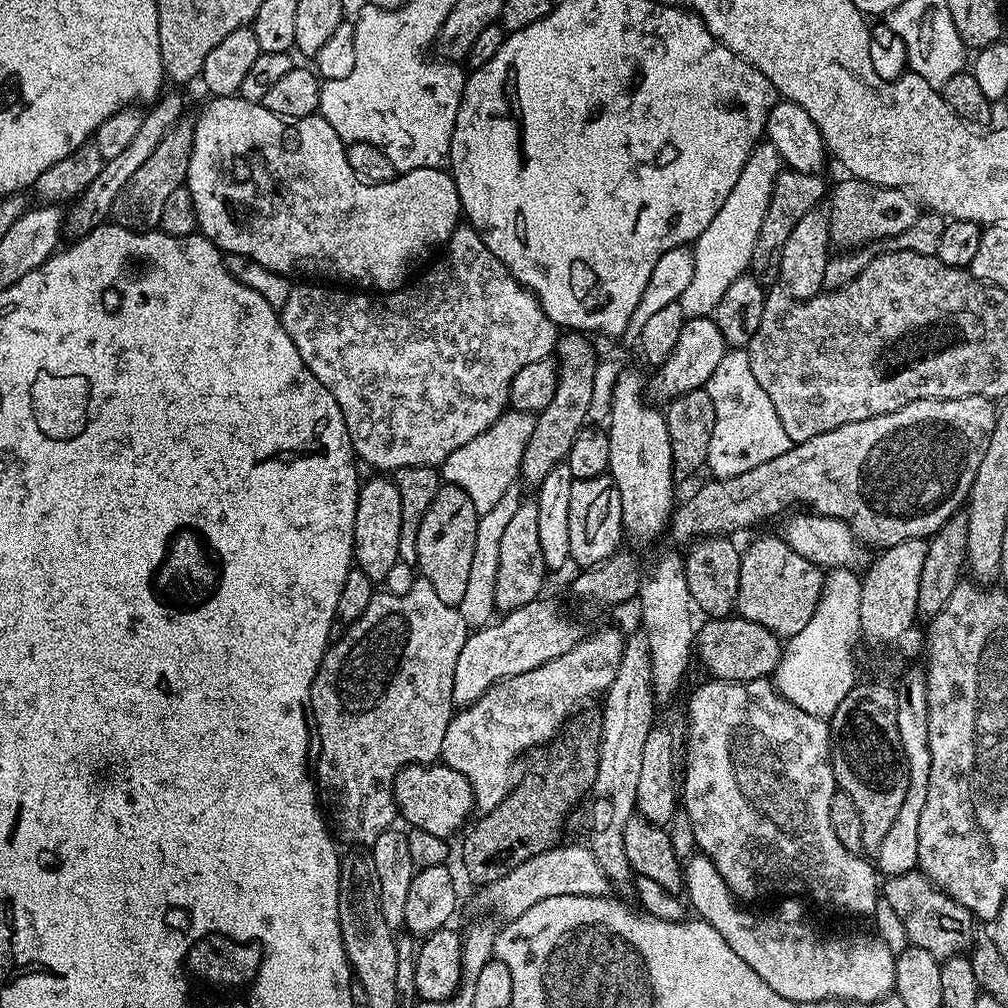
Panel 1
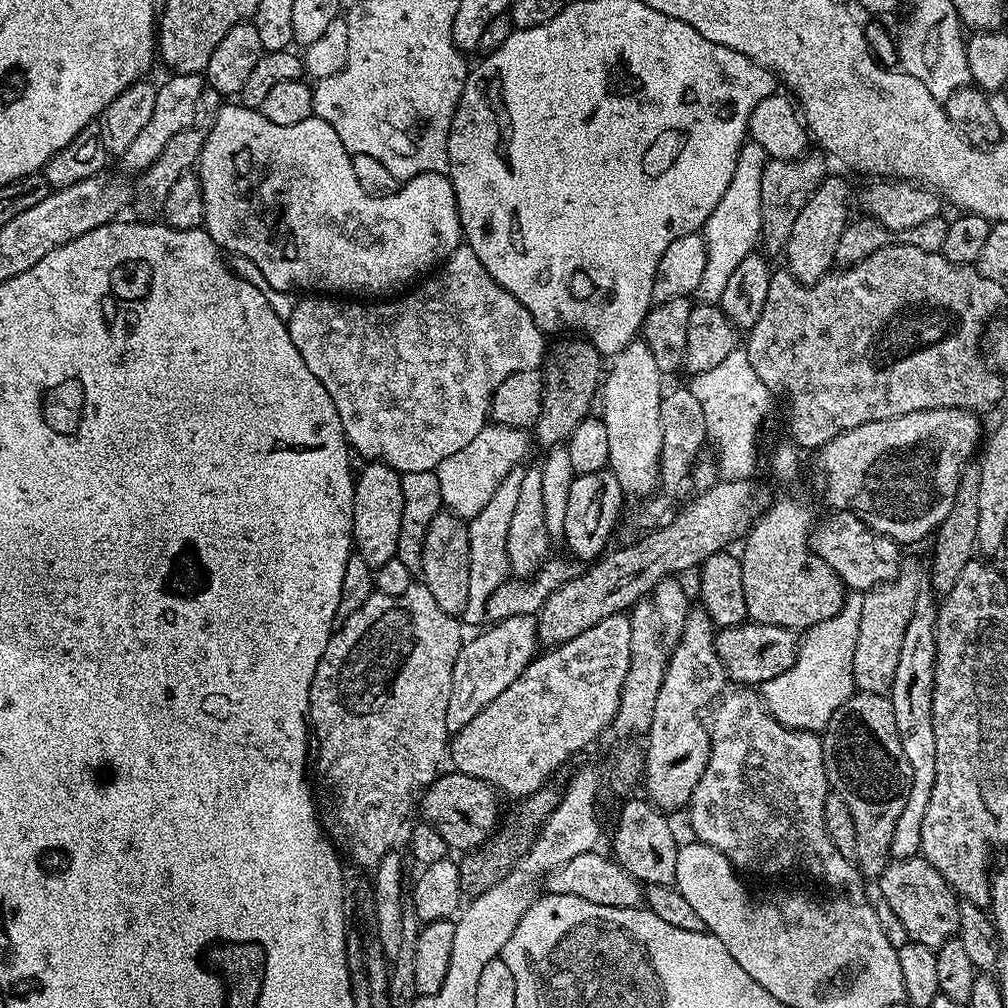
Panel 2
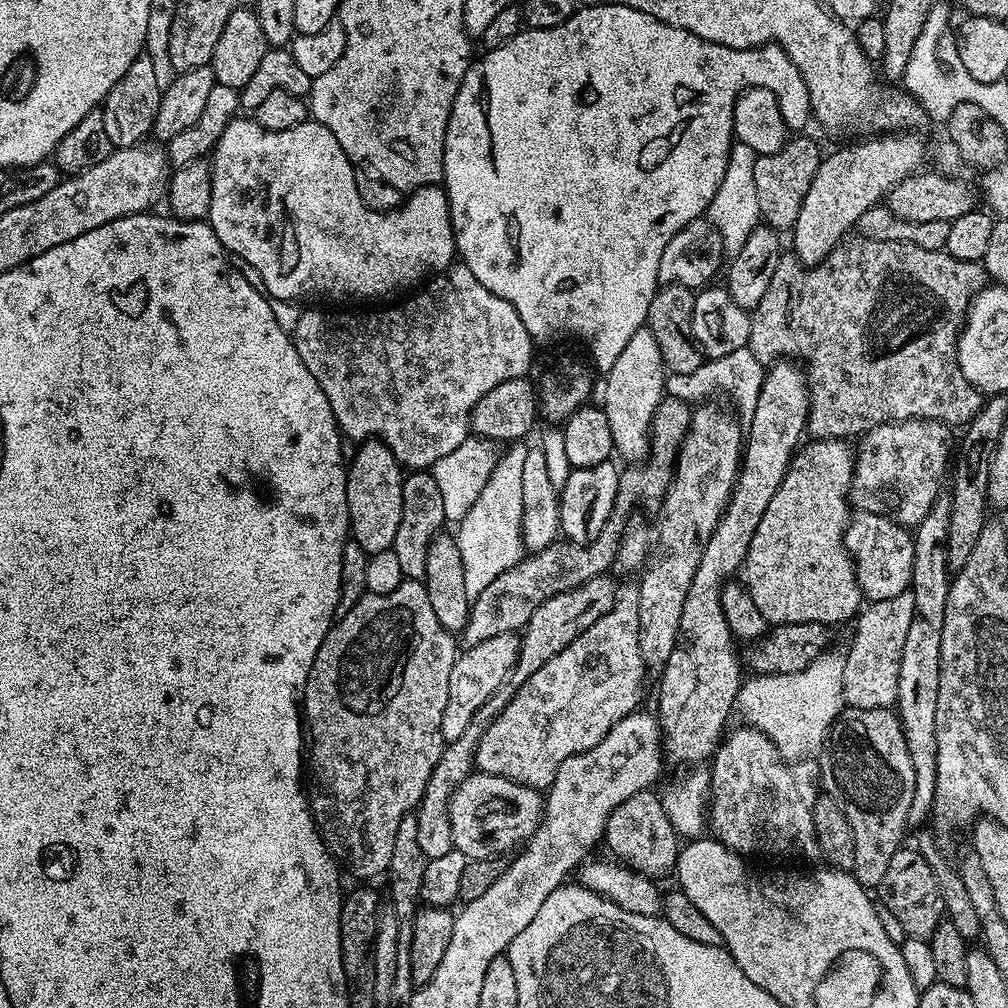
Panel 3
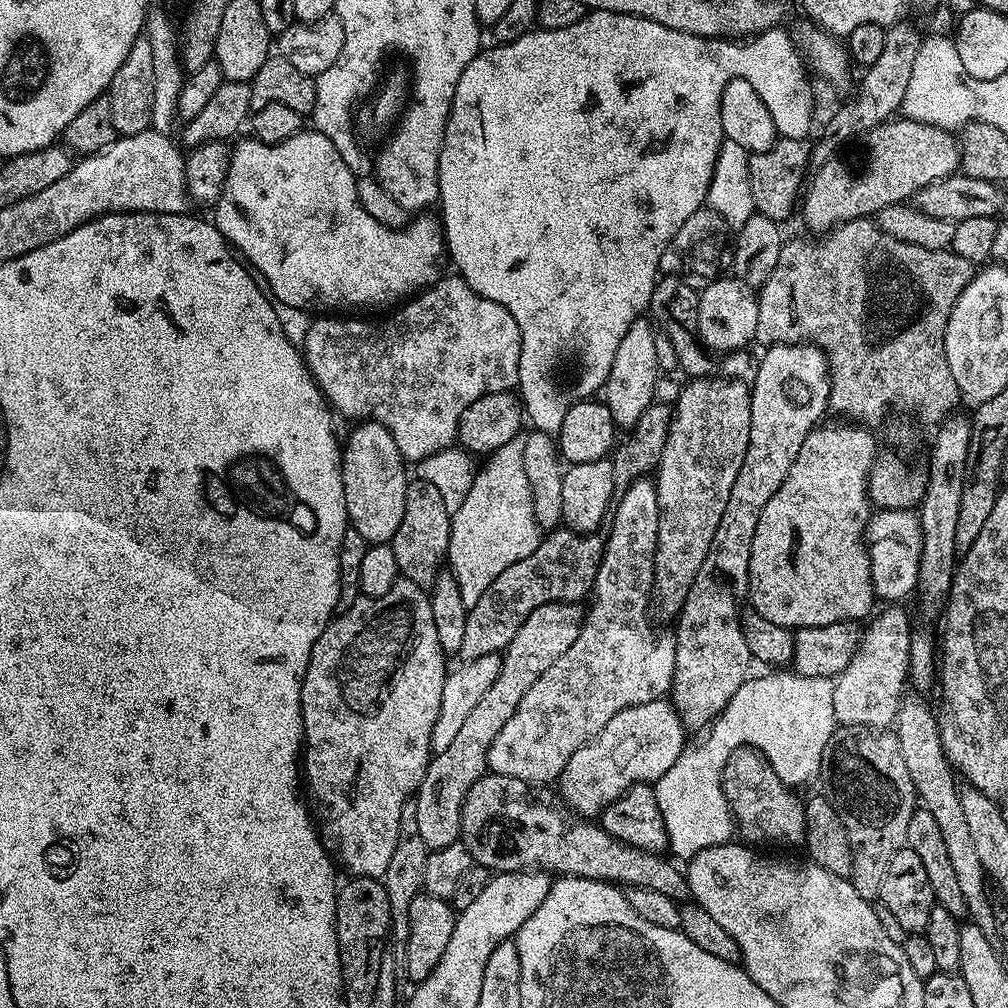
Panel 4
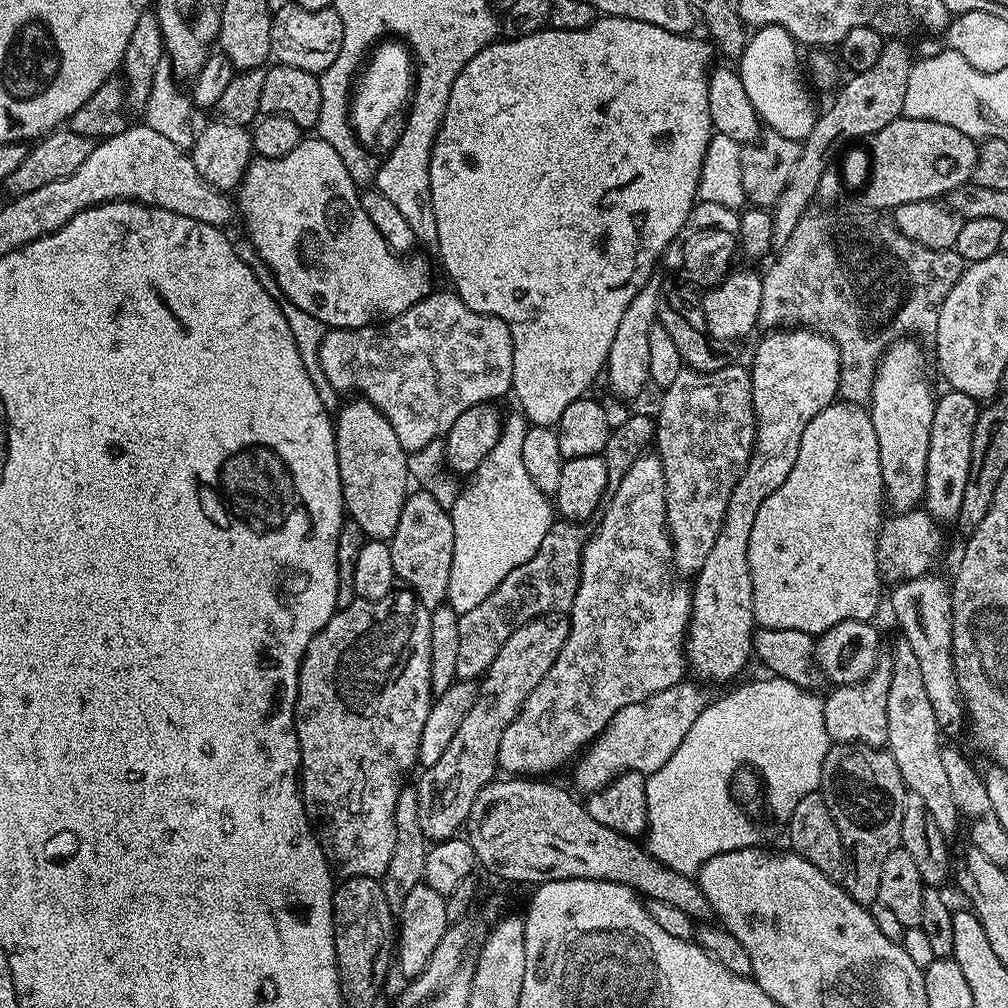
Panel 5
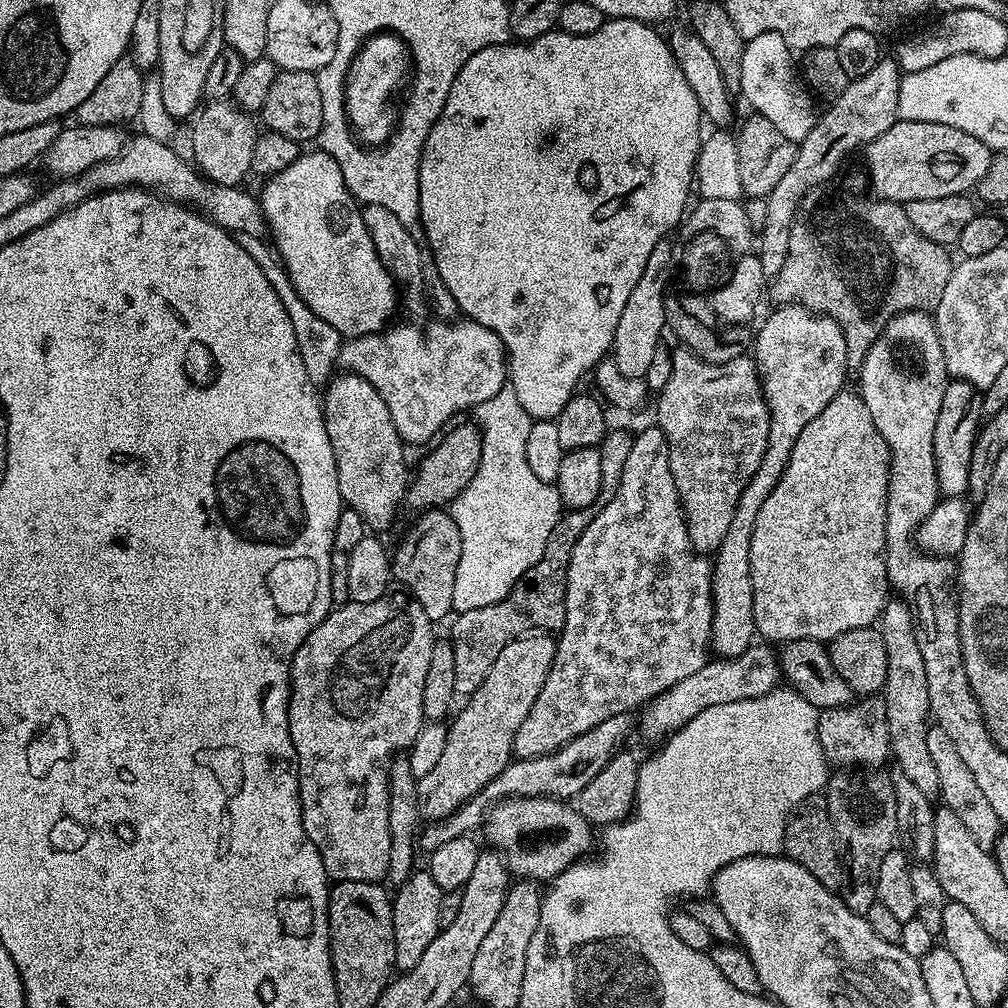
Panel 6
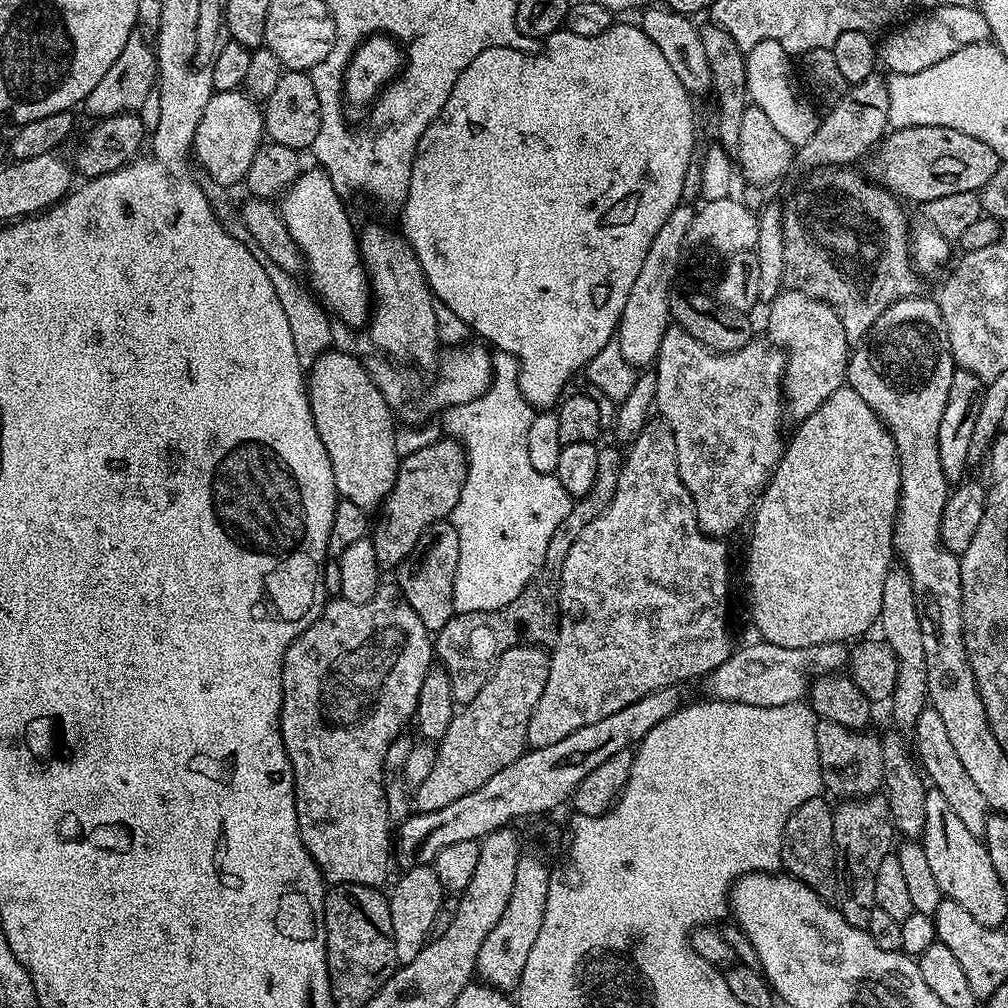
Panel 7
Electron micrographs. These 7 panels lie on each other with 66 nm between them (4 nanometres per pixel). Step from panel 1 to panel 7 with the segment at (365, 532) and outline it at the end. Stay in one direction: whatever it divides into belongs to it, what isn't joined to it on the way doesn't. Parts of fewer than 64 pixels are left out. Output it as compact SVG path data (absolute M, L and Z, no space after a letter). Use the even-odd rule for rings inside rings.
M329 350L321 354L310 365L306 383L310 410L314 414L314 426L318 430L318 438L322 438L326 446L326 454L332 463L337 493L343 499L354 502L354 506L359 508L379 509L394 486L402 459L396 449L398 424L392 421L392 405L386 402L386 398L380 393L380 387L373 382L372 375L362 360L360 364L359 358L351 356L348 352Z

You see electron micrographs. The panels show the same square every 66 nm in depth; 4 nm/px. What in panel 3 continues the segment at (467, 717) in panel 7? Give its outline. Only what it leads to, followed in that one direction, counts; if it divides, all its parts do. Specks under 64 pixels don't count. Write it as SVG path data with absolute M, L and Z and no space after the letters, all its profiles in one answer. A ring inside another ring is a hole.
M608 574L595 576L590 578L590 582L574 590L554 594L554 598L546 598L546 602L542 602L542 606L538 606L538 610L530 614L520 636L520 653L516 664L512 667L512 673L508 675L507 682L480 707L474 718L470 718L470 726L466 726L466 731L461 736L447 741L438 766L434 766L434 774L430 774L430 782L426 782L424 797L420 799L420 807L415 813L418 822L418 843L427 861L442 858L454 850L454 833L450 830L448 817L448 799L452 797L456 787L467 776L472 775L476 762L476 747L482 734L494 717L508 705L516 689L528 681L530 674L534 674L534 670L540 670L550 658L566 650L566 646L570 646L574 638L590 630L590 626L594 626L598 618L602 618L616 605L618 591L616 592L616 584L610 577Z

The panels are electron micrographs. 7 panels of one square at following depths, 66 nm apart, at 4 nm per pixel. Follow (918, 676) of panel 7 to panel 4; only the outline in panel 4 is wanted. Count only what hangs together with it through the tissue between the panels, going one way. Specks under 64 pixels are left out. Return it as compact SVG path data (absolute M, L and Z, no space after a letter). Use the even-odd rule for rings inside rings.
M905 695L901 699L894 721L894 735L898 738L898 746L902 746L902 758L906 762L906 770L910 770L910 778L914 782L919 803L926 810L930 810L930 814L934 814L938 822L951 865L954 866L955 877L962 886L962 895L971 923L976 924L978 930L982 930L982 934L995 937L998 932L998 919L996 920L996 912L992 909L992 900L988 897L990 884L986 879L982 862L974 850L974 837L970 834L970 825L962 815L961 789L956 788L958 776L944 756L937 713L928 709L923 695L911 695Z

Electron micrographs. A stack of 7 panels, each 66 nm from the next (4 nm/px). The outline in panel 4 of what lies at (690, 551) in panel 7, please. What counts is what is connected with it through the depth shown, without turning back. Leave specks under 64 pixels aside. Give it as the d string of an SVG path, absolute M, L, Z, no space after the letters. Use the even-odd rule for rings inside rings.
M651 479L633 480L627 490L619 493L610 516L612 529L606 532L604 557L600 559L598 574L592 582L592 609L587 609L578 638L574 638L574 646L570 646L570 650L566 650L566 654L562 654L562 658L558 658L558 662L554 662L554 666L526 690L526 694L522 694L522 702L518 702L518 710L514 710L510 722L506 722L506 726L498 730L498 738L490 742L488 767L495 775L518 778L527 784L555 785L566 762L570 762L570 754L593 740L616 712L642 702L659 700L671 693L676 638L671 631L656 633L648 617L648 608L650 612L653 603L659 513L656 485Z

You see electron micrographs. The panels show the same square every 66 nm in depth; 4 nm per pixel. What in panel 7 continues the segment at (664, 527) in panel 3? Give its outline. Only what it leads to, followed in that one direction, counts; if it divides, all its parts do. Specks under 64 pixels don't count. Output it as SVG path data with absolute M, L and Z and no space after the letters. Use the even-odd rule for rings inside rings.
M669 326L662 338L662 346L656 355L654 371L657 374L657 396L654 408L662 417L664 423L670 426L670 430L674 434L674 446L676 447L676 457L678 458L678 478L682 478L686 490L690 490L690 498L694 502L694 510L696 511L700 528L707 536L728 538L728 535L744 519L745 523L753 515L760 499L760 494L763 492L765 484L768 483L768 477L776 469L776 463L780 461L780 454L784 451L786 440L785 437L780 437L780 423L786 420L786 401L782 391L786 357L783 351L777 348L775 344L761 340L760 338L753 338L746 346L742 346L733 352L714 352L702 342L698 342L698 338L694 338L694 334L686 334L686 330Z

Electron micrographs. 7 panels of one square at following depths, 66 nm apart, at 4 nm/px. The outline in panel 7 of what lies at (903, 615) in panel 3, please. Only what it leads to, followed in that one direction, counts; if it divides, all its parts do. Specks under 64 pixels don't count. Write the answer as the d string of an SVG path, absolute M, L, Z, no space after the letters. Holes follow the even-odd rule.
M820 720L819 723L817 723L816 741L818 742L818 766L822 770L822 782L824 783L823 791L827 793L829 797L840 796L836 798L839 798L841 801L846 801L863 798L881 791L884 782L884 779L882 778L882 746L880 745L880 736L876 734L871 736L870 733L871 731L868 730L857 730L855 728L847 728L846 726L838 726L838 722L830 722L829 720Z

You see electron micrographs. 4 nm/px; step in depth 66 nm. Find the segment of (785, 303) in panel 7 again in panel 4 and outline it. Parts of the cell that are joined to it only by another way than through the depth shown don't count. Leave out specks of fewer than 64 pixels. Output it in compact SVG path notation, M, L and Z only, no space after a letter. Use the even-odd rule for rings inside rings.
M801 342L774 344L765 347L763 352L764 357L761 355L756 365L756 376L750 381L750 446L746 450L742 470L738 470L738 478L730 489L726 510L722 510L722 522L718 522L718 530L714 530L710 554L706 554L702 567L698 569L698 578L694 578L694 586L690 586L690 594L686 594L686 602L675 621L676 653L670 703L676 708L676 713L688 730L707 729L716 719L716 715L730 702L730 698L734 698L738 686L742 686L749 679L748 664L753 663L753 658L750 646L746 646L746 638L742 635L742 604L736 601L736 596L743 597L748 590L750 546L754 546L754 530L758 530L758 518L766 507L766 502L770 502L778 486L786 482L786 474L790 474L790 466L794 466L794 458L798 458L798 450L802 450L806 434L810 434L810 430L825 419L824 412L829 411L828 359L821 348Z

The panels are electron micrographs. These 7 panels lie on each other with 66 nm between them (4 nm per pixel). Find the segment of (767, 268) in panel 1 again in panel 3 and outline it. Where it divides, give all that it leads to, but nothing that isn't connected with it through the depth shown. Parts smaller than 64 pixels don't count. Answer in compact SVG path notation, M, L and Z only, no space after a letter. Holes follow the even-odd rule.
M793 135L774 154L757 156L754 162L754 190L758 198L761 221L767 227L790 230L802 210L802 198L814 182L814 174L822 159L822 151L808 136Z

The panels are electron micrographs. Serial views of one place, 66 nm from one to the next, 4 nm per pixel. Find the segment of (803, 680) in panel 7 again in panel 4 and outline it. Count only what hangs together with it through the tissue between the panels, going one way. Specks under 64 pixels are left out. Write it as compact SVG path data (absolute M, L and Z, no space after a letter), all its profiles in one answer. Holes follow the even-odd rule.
M667 699L642 702L638 706L630 706L626 710L616 712L614 718L610 718L610 722L606 722L606 726L598 730L593 740L570 754L570 762L566 762L558 781L558 795L577 817L599 817L604 808L610 806L610 802L614 802L614 798L618 798L630 786L652 784L660 780L662 774L666 774L666 770L670 770L670 766L678 762L686 743L684 735L684 723L676 713L676 708Z

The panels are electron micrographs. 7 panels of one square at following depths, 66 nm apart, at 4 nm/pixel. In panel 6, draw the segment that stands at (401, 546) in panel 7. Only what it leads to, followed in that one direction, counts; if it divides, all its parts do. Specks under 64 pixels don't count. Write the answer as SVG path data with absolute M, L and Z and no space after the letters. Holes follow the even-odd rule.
M475 423L459 424L452 426L457 428L449 427L425 451L420 463L415 465L406 493L407 507L416 508L415 510L444 508L457 500L466 486L470 486L470 478L474 478L482 458L482 438Z

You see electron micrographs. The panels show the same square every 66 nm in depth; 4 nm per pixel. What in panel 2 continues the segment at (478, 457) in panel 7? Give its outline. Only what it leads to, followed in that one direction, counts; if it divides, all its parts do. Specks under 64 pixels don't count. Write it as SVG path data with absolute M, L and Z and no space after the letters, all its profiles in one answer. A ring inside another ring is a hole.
M520 470L506 474L498 490L494 490L490 502L482 506L482 511L475 518L467 521L470 538L470 598L466 598L466 610L462 617L465 625L476 624L479 620L485 619L484 611L486 602L490 602L490 594L494 594L494 590L505 587L507 580L504 579L509 579L506 538L510 531L510 521L518 502L523 477L523 471Z

